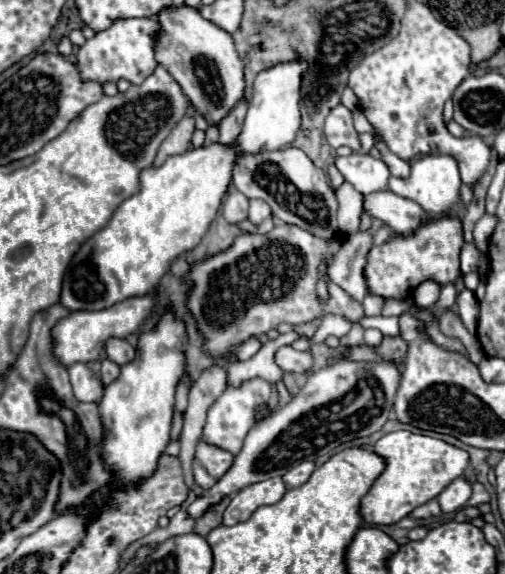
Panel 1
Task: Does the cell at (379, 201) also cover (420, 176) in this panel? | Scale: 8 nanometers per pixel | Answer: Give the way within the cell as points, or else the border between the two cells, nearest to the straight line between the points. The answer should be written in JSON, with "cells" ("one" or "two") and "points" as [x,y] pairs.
{"cells":"two","points":[[388,189],[394,192],[394,194],[398,194],[398,196],[414,200],[428,214],[431,214],[431,217]]}

